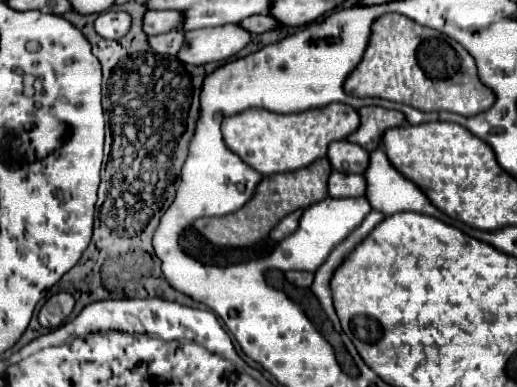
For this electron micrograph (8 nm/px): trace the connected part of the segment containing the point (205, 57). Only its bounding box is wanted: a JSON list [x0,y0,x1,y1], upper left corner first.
[178,25,252,65]

